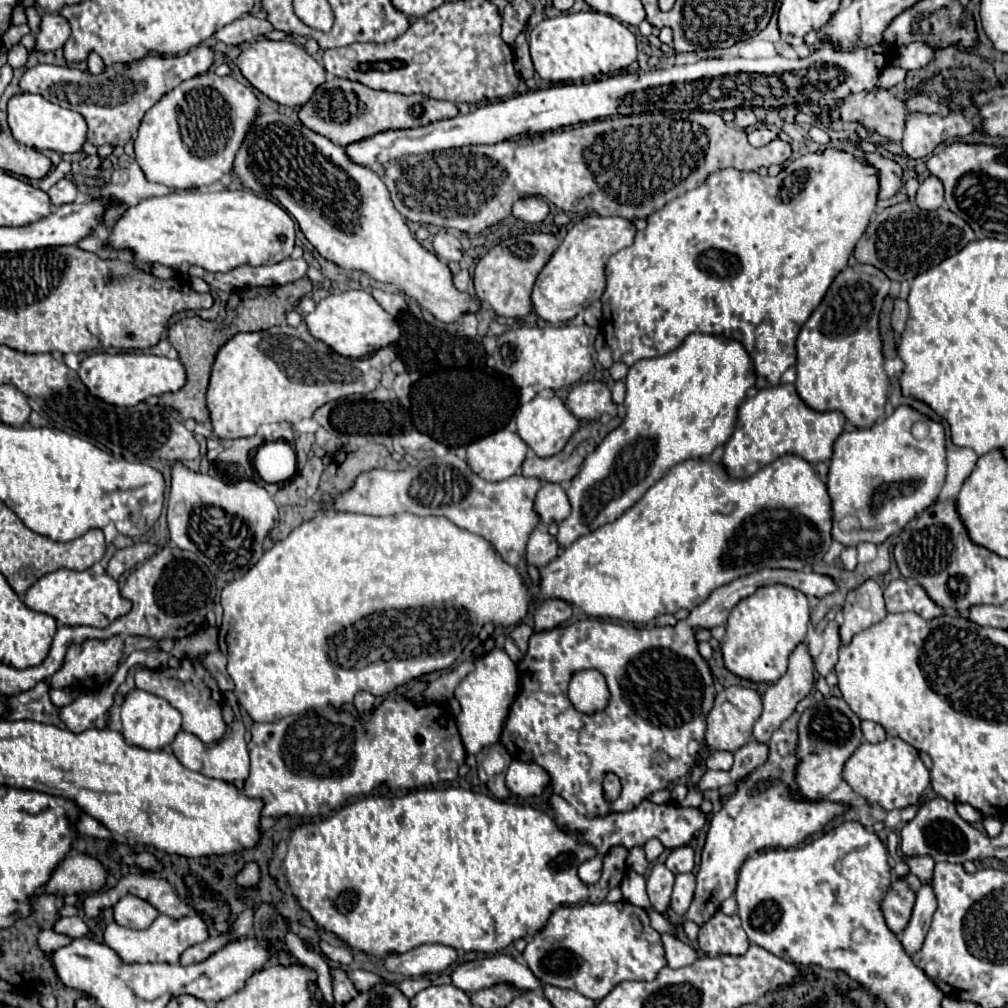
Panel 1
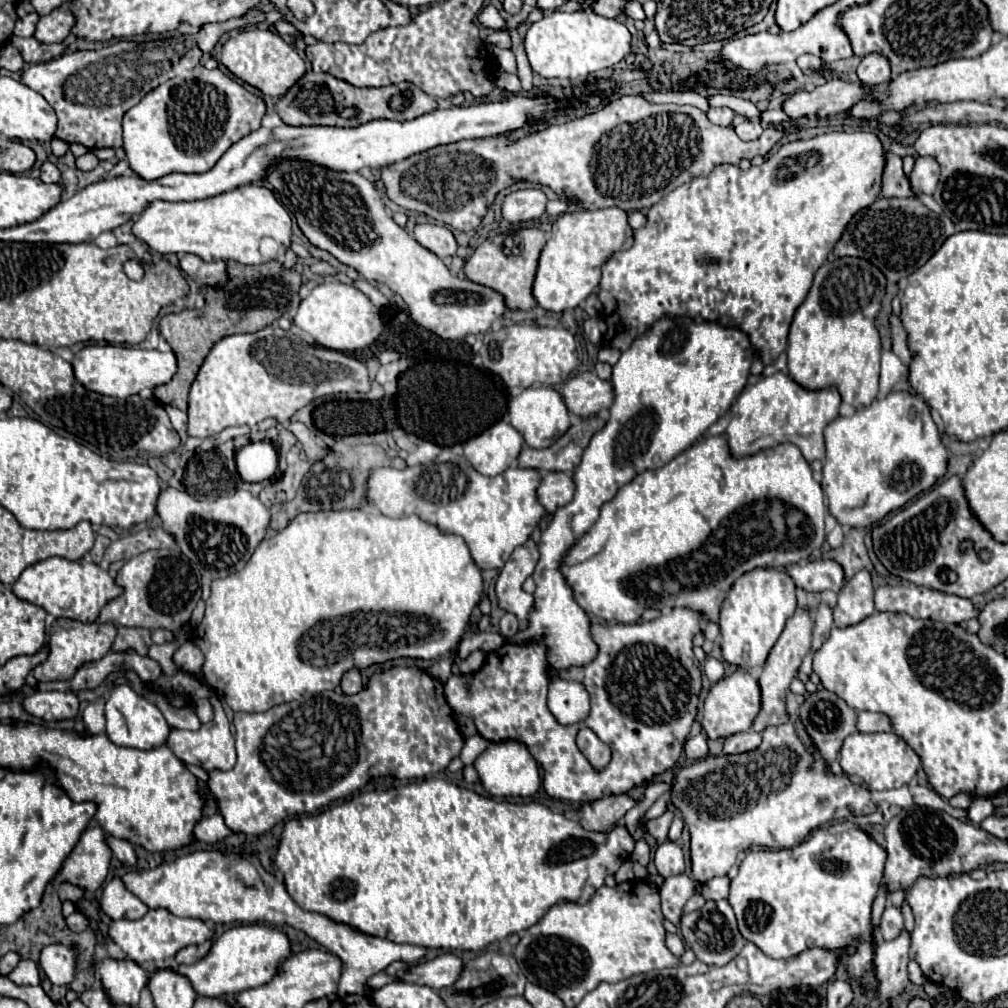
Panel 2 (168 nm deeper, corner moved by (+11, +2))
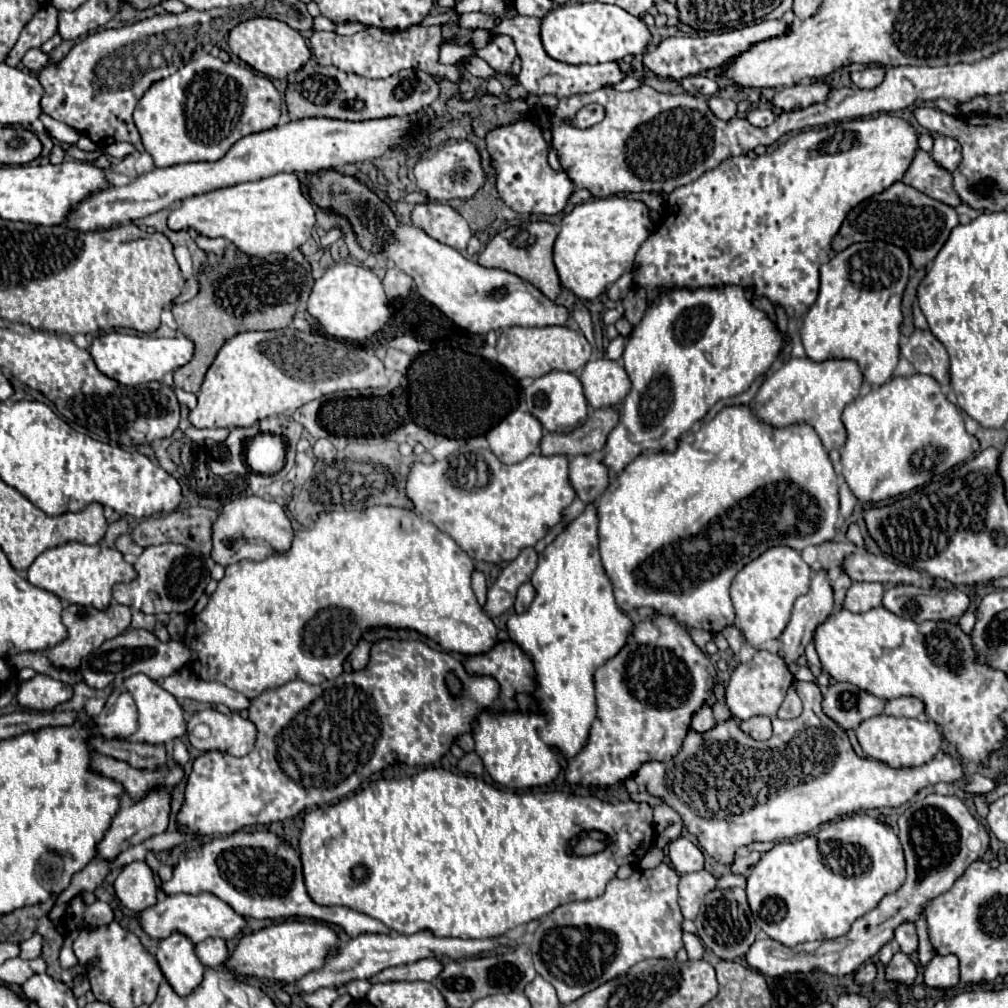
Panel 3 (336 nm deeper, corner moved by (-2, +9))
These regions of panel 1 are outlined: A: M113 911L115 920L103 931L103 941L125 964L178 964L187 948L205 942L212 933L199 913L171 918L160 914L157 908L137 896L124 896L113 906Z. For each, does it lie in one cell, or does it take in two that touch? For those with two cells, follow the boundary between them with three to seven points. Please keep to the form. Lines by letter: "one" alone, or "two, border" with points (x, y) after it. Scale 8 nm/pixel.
A: two, border (159, 912), (152, 922), (143, 929), (133, 929), (114, 922)

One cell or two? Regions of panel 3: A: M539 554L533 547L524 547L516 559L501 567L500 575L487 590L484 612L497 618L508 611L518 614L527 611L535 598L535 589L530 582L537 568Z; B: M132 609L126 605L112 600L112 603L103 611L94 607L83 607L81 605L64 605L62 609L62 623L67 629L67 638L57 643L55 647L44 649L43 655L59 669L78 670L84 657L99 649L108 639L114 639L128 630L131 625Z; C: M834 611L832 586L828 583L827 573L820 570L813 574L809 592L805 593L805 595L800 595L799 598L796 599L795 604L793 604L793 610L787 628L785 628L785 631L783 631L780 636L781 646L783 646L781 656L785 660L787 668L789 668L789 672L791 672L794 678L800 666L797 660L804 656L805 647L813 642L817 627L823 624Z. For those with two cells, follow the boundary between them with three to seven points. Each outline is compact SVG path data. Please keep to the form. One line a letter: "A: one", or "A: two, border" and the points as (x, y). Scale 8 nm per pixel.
A: two, border (529, 582), (523, 582), (517, 588), (513, 610)
B: one
C: one

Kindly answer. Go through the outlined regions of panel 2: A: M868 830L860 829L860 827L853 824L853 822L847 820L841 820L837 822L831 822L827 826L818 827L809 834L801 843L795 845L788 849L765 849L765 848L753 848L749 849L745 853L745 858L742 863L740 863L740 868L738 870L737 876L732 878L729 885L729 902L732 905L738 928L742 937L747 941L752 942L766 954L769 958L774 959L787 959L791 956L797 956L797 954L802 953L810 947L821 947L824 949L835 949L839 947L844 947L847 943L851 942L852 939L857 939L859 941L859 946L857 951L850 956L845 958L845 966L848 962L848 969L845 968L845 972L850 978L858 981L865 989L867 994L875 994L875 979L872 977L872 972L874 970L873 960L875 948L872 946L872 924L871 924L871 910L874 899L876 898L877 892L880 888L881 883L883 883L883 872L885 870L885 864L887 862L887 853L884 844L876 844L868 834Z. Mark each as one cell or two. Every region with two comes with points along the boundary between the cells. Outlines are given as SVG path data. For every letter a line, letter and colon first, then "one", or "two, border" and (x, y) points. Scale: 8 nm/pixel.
A: one

